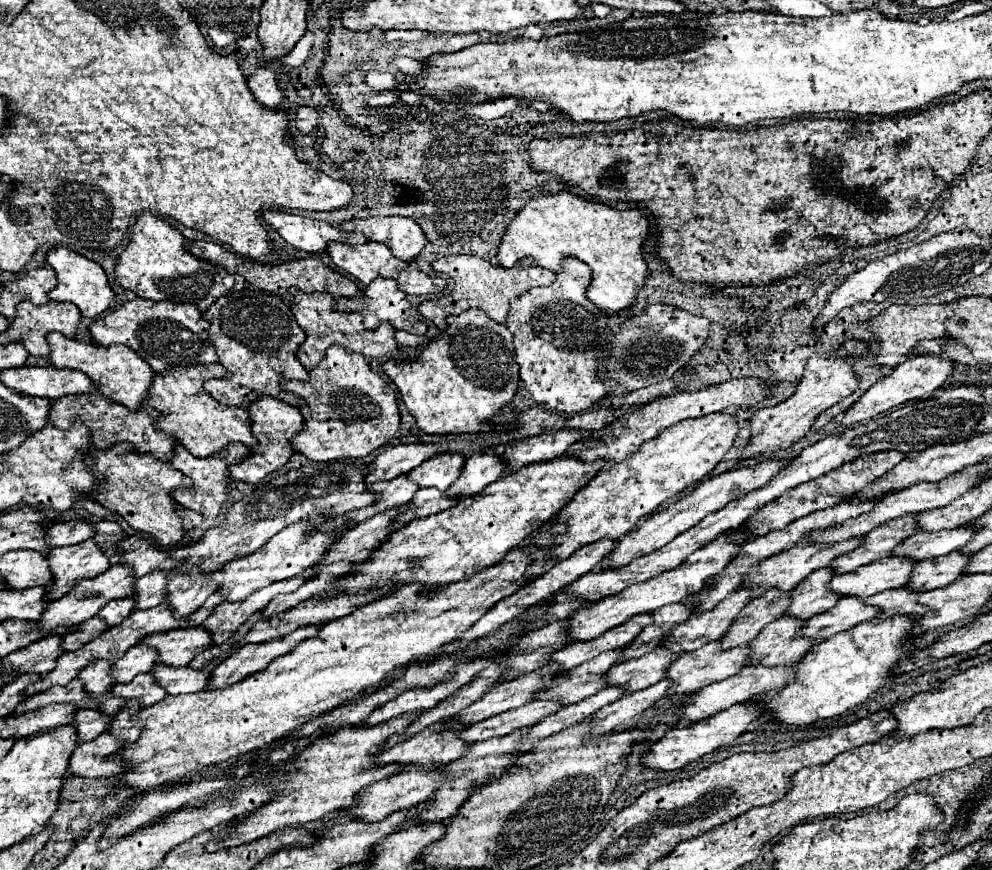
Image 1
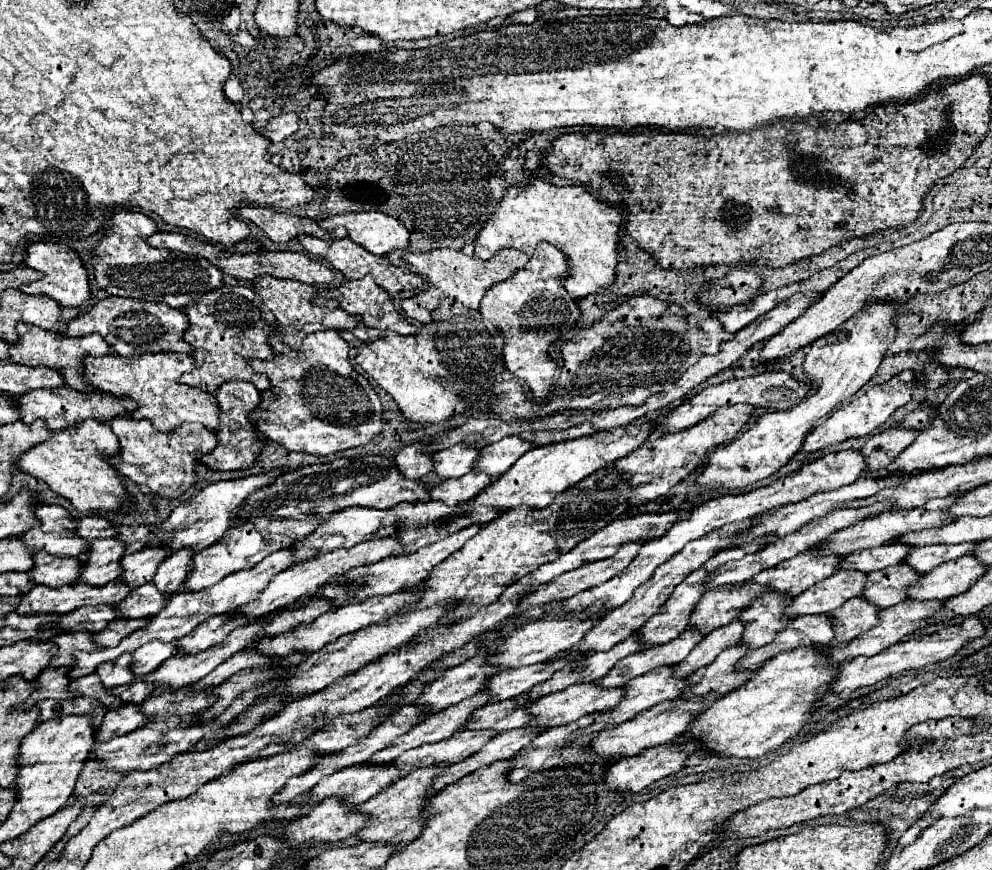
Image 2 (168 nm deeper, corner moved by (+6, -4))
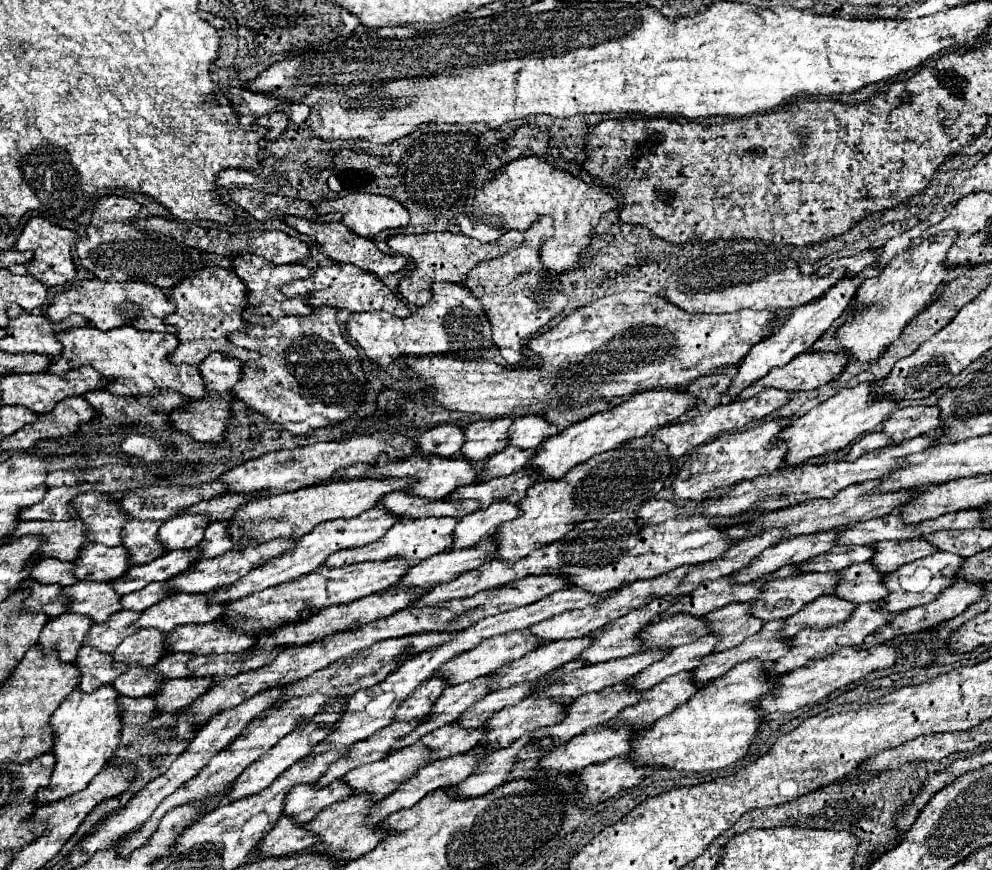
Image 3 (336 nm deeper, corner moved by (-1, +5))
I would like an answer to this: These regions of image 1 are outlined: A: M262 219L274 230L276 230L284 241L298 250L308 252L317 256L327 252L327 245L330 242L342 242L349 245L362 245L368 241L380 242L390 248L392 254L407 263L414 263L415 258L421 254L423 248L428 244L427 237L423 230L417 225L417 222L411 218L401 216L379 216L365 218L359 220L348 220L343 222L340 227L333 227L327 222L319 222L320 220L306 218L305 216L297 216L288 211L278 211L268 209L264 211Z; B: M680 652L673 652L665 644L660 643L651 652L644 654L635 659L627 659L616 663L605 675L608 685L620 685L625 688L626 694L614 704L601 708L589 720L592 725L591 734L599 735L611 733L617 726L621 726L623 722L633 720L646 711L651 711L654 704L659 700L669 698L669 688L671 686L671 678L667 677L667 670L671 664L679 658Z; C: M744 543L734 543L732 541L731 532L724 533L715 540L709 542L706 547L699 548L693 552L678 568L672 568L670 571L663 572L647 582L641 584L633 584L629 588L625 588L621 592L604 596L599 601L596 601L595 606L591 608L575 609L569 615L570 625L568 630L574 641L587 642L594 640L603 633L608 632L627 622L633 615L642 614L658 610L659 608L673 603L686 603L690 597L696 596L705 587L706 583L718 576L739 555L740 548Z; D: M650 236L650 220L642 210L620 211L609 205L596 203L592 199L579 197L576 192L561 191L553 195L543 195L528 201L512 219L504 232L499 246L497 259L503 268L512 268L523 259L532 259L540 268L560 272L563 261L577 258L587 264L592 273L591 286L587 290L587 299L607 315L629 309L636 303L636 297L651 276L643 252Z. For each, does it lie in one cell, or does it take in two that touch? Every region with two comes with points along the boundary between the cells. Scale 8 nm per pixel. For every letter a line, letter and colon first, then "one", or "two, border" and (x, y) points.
A: two, border (339, 228), (347, 232), (360, 232), (367, 241)
B: two, border (666, 677), (647, 687), (626, 693)
C: one
D: one

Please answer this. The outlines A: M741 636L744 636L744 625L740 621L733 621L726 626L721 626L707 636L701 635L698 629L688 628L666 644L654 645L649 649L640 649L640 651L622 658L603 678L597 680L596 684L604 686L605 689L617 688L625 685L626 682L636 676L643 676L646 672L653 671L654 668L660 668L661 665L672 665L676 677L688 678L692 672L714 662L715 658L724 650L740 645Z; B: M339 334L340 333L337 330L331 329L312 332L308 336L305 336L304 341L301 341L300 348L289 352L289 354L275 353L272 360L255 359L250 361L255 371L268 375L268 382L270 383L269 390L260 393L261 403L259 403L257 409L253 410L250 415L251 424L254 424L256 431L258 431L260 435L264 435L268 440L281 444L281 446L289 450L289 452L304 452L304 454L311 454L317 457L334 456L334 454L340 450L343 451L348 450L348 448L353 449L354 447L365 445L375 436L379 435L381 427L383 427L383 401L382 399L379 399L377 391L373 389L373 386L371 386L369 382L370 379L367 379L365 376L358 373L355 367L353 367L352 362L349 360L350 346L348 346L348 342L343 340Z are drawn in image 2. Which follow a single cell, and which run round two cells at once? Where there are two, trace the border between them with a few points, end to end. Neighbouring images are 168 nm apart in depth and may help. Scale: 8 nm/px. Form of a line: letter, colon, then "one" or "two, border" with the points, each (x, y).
A: two, border (704, 636), (690, 652), (674, 666)
B: one

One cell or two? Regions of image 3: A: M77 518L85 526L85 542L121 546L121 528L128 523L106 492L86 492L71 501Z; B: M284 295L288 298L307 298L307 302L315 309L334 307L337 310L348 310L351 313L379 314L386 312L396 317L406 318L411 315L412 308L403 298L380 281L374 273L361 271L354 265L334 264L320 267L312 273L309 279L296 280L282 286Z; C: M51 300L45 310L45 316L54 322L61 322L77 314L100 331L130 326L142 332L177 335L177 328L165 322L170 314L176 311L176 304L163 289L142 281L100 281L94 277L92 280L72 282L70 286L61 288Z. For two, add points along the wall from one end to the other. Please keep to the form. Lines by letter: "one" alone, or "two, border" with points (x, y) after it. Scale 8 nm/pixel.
A: one
B: one
C: one

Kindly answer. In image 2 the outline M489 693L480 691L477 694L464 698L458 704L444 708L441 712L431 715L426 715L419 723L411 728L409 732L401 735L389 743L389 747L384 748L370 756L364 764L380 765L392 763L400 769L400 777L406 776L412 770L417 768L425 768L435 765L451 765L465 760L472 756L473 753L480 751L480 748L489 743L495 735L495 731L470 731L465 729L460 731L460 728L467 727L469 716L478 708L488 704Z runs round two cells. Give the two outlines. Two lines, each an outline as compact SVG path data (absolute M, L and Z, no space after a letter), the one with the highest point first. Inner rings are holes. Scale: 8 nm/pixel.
M480 691L477 694L464 698L458 704L444 708L441 712L426 715L409 732L401 735L384 748L370 756L364 764L380 765L392 763L402 752L421 747L422 744L430 744L450 738L452 734L467 727L469 716L478 708L488 704L489 693Z
M467 728L446 740L422 744L421 747L402 752L392 764L400 769L400 777L417 768L456 764L480 751L495 735L495 731L470 731Z

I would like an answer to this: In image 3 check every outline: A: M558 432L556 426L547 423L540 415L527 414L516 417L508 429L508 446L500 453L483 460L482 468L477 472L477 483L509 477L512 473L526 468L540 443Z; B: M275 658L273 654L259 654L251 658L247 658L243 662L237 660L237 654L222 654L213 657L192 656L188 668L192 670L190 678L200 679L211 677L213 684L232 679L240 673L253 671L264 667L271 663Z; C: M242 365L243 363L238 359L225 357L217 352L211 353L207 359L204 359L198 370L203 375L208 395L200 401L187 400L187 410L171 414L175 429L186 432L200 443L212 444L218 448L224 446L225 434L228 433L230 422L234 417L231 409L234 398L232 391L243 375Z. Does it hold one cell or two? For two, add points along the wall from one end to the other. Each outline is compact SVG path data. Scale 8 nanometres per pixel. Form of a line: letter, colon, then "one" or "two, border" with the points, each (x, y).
A: two, border (508, 446), (513, 445), (525, 449), (535, 448)
B: one
C: one

